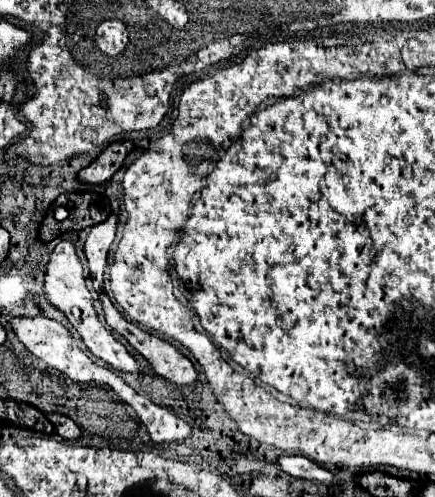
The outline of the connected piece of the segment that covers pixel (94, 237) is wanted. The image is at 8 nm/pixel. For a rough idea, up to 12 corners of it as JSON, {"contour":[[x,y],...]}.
{"contour":[[118,217],[94,225],[84,241],[94,289],[104,297],[102,277]]}

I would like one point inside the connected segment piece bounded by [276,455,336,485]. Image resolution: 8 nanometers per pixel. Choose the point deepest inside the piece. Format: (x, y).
(296, 465)

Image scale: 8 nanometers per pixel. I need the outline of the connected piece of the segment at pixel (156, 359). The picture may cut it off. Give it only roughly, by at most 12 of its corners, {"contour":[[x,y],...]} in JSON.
{"contour":[[108,297],[100,299],[106,325],[178,385],[196,371],[176,347],[126,321]]}

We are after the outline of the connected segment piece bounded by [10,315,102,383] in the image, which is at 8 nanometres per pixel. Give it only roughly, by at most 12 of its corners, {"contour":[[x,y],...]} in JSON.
{"contour":[[14,317],[18,341],[76,383],[96,365],[68,329],[48,317]]}

